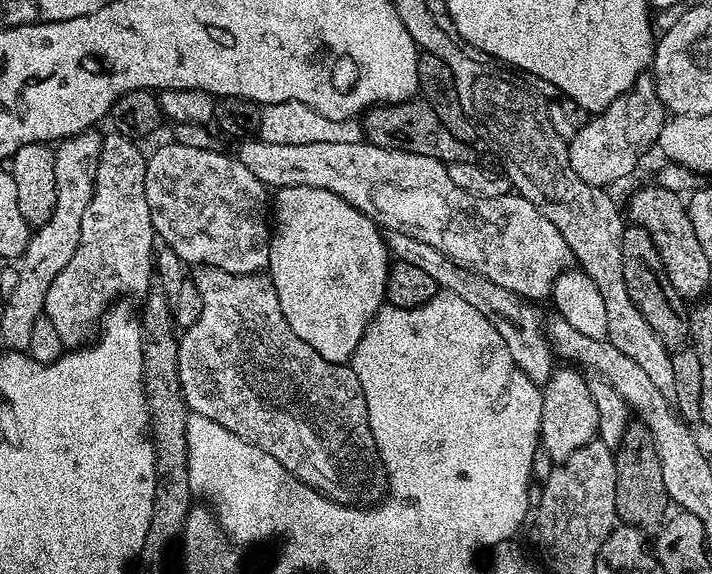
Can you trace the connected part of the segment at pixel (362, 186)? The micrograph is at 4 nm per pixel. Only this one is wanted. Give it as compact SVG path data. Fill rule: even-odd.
M244 138L239 141L239 144L240 149L235 149L234 152L236 159L242 162L242 166L246 166L246 170L250 170L250 174L254 174L254 178L258 178L258 182L264 184L265 189L317 188L318 190L330 190L330 194L338 194L338 198L342 198L351 208L357 208L362 214L371 216L377 225L383 226L388 232L410 234L410 238L418 238L422 242L428 243L429 246L434 246L434 250L442 250L442 254L446 254L446 258L482 274L482 278L490 278L490 282L496 283L497 286L506 286L506 290L510 290L516 296L523 296L525 301L533 302L532 300L544 299L547 301L552 295L552 285L555 280L573 263L574 257L570 246L566 246L566 238L562 238L562 234L558 234L558 226L554 226L554 222L550 222L550 218L546 218L546 214L542 214L542 210L538 210L538 206L534 206L534 202L530 202L525 196L519 194L495 196L494 198L472 196L466 190L462 190L462 186L454 183L454 178L450 178L448 173L448 165L443 164L441 160L435 160L422 154L410 154L406 150L383 148L377 144L370 144L365 139L358 142L306 142L306 146L278 146L278 142Z

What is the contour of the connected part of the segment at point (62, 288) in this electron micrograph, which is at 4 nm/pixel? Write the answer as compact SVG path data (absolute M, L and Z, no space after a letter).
M115 130L109 133L102 142L94 194L90 198L90 206L86 206L86 214L82 214L82 236L78 242L78 250L74 250L74 258L66 262L62 274L54 278L44 303L44 315L50 318L50 322L54 322L54 330L58 330L58 338L62 338L64 347L68 350L87 345L97 335L110 305L127 297L124 296L127 292L138 291L140 284L154 276L152 240L157 239L157 234L150 222L150 206L146 206L148 161L145 153L140 153L140 148L136 145L139 143L133 137L124 136Z

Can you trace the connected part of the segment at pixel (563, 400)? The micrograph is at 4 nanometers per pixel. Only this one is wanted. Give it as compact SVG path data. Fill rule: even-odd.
M560 366L553 371L552 376L544 385L542 391L542 422L540 423L540 443L542 452L552 459L552 462L562 462L574 454L582 446L586 446L590 441L597 439L598 430L598 409L594 406L594 398L590 398L590 386L583 371L572 366Z

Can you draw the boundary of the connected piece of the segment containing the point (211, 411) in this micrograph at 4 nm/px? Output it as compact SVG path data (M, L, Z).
M203 266L195 272L194 283L198 294L202 294L202 314L194 326L183 329L177 346L178 378L189 413L202 414L202 418L226 426L230 434L238 434L238 438L258 446L258 450L266 450L294 478L334 502L379 505L376 503L383 496L385 499L389 491L388 476L370 430L358 374L348 364L326 362L318 350L306 346L290 330L290 322L282 314L278 294L267 275L243 276Z

